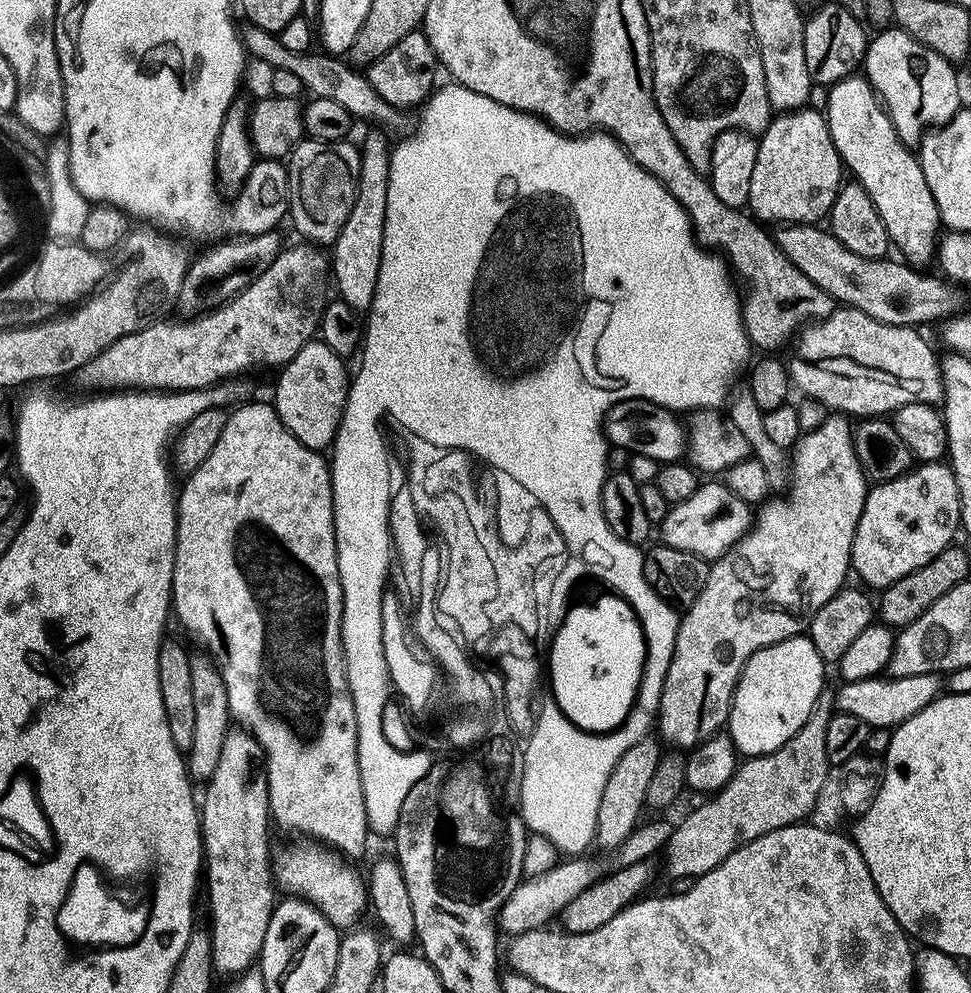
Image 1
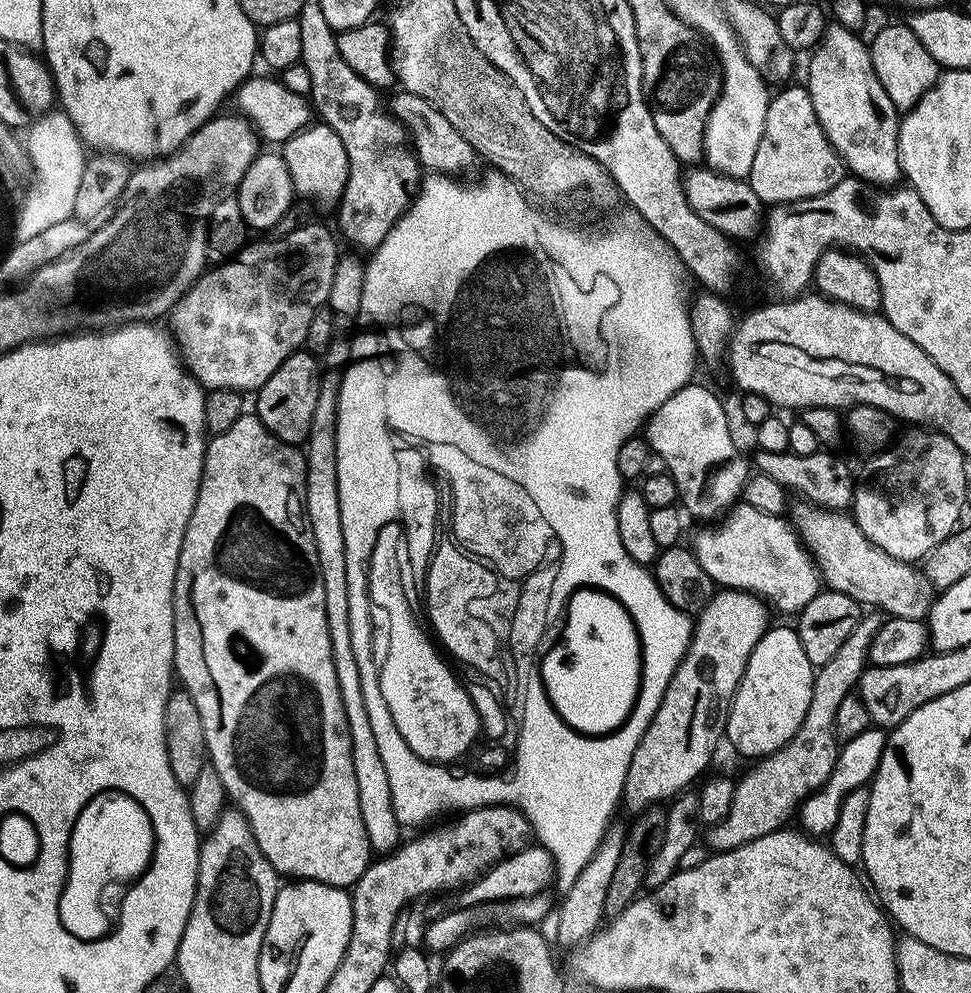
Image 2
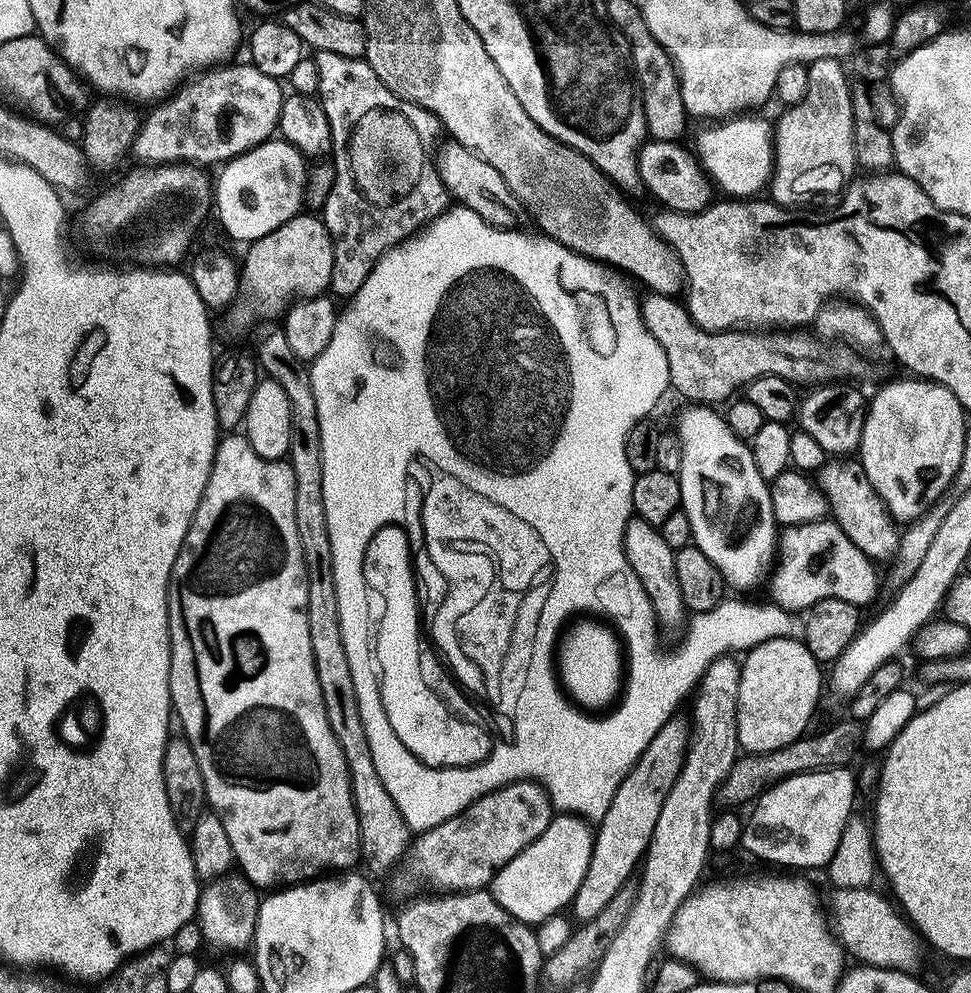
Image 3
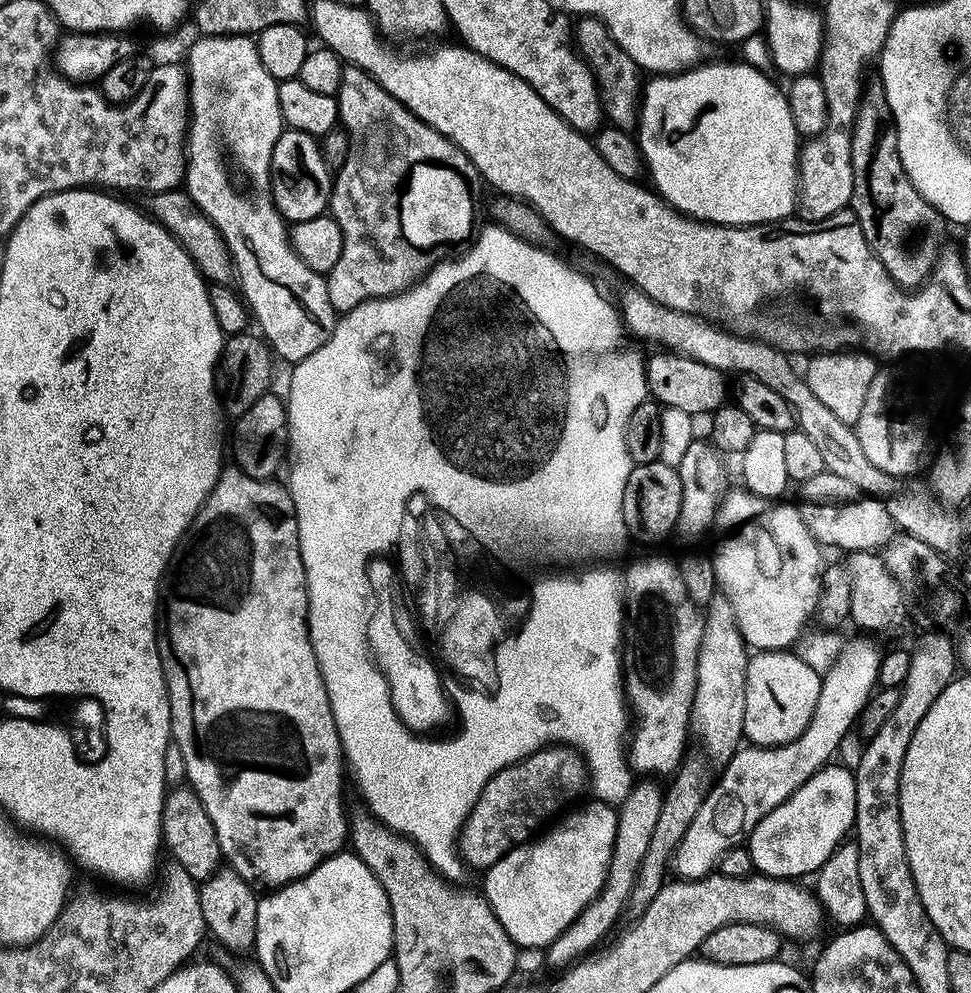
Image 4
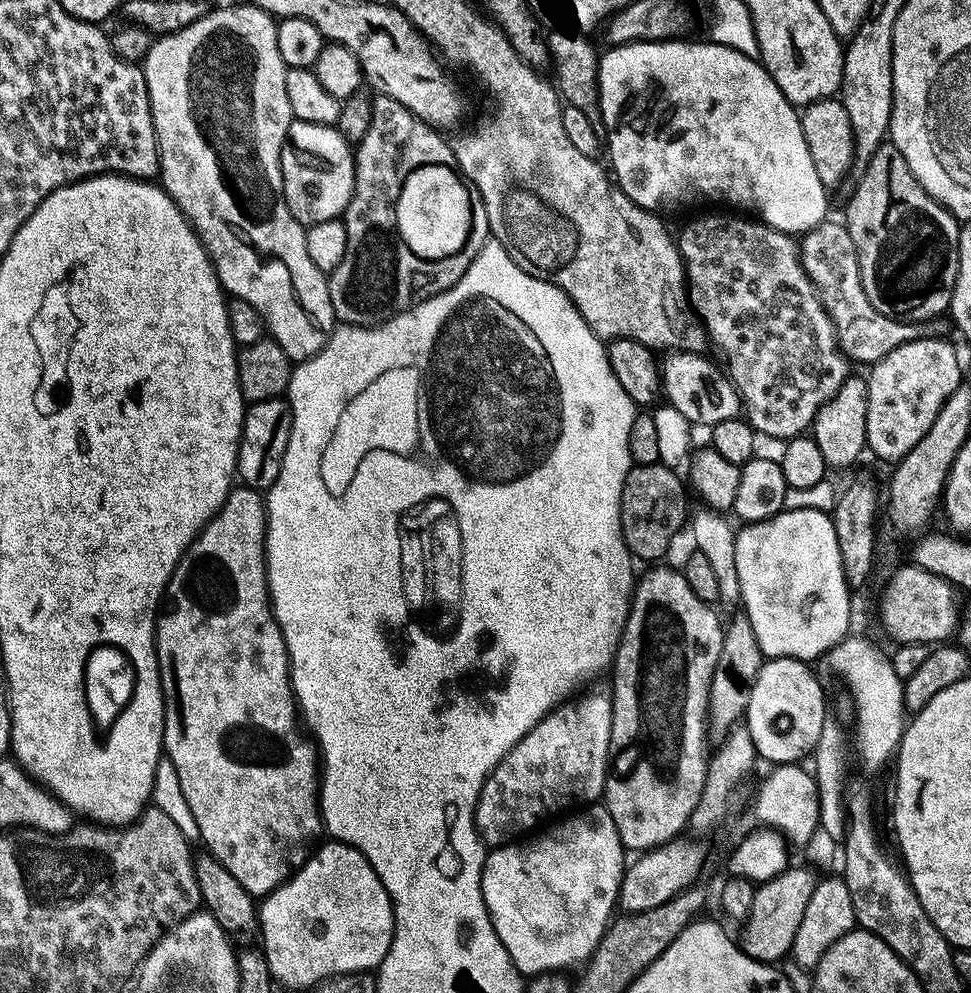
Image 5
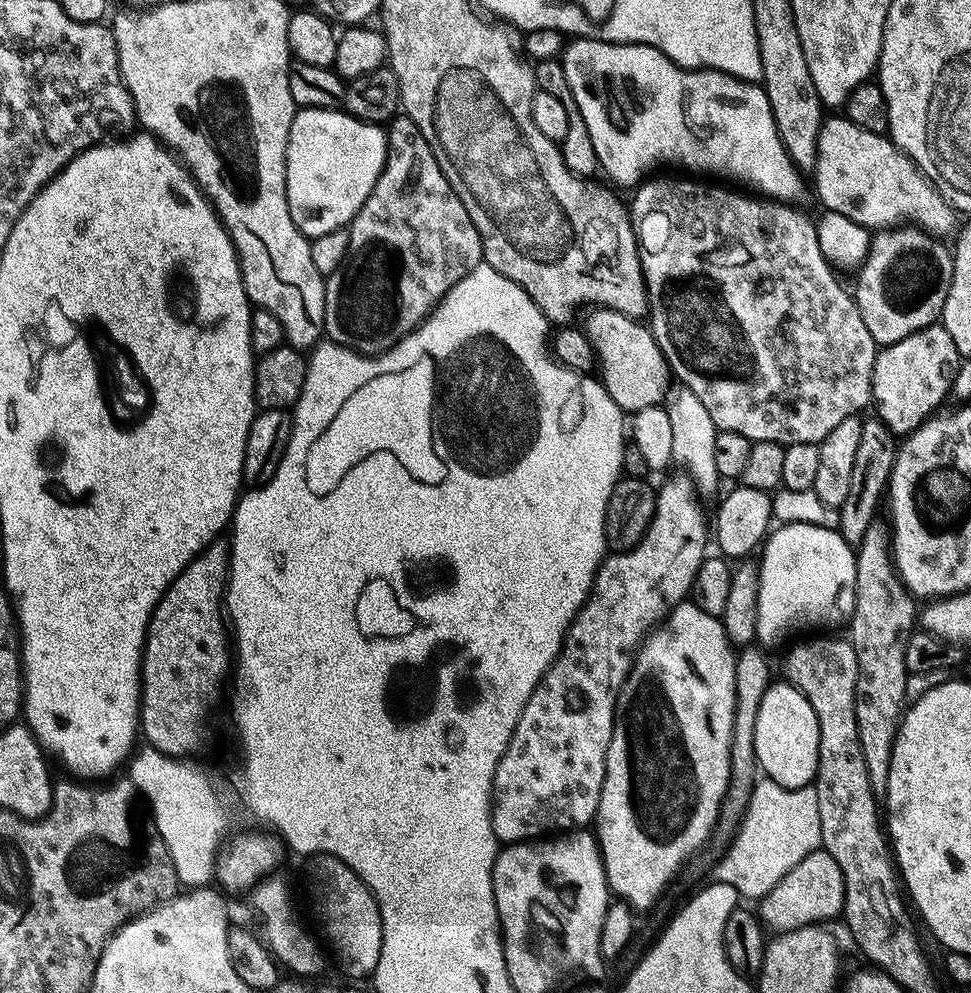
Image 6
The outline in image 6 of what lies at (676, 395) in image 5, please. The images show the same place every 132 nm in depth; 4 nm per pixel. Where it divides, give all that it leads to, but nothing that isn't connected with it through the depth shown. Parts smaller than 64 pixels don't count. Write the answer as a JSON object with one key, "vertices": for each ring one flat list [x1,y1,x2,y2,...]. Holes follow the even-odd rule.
{"vertices":[[596,306,589,312,592,313,582,323,582,331,595,352,595,363,598,372,600,370,600,380,604,383,603,391,625,414,657,407,666,395,666,361,652,337,651,327,613,308]]}

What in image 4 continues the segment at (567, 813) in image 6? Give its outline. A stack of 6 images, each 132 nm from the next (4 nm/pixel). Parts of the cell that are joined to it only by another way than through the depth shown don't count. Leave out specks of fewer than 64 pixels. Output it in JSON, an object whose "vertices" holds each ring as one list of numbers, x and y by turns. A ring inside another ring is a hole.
{"vertices":[[567,746,539,748,534,754,498,770,498,774,486,782,472,813,460,828,460,859,469,869,487,870,494,867,507,852,529,843,537,835,536,827,551,812,564,807,567,809,583,788,585,791,588,783,588,769,583,756]]}

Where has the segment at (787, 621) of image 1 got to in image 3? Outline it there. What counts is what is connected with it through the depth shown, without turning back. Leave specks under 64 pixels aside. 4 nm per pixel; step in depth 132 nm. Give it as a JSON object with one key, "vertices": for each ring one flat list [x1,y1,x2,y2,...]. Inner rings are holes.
{"vertices":[[680,719,668,720,666,726,650,738,650,746,642,750,638,762,618,786,614,802,610,802,610,810,606,810,604,817,598,821,592,837,590,862,586,866,582,886,578,886,570,905,570,912,577,916,577,921,598,918,610,898,614,898,614,894,618,894,618,890,622,890,624,883,633,879,634,873,641,867,654,826,658,826,658,814,662,814,662,802,666,802,666,794,670,794,670,786,674,786,684,765,684,755,688,752,690,724,687,719]]}

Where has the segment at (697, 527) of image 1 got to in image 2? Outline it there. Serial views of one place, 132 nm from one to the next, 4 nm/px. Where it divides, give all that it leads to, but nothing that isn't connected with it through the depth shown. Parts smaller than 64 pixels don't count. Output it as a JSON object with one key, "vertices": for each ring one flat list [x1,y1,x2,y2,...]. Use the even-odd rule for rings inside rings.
{"vertices":[[743,502,737,504,737,508,721,524,702,529,690,541,690,547,696,553,702,570,706,570,713,585,721,589,751,592,753,596,759,596,761,600,771,605,775,611,777,608,780,612,800,613,806,602,810,602,810,598,814,598,822,591,822,573,813,553,800,539,800,533,784,516,762,514,762,510,754,510,754,506]]}

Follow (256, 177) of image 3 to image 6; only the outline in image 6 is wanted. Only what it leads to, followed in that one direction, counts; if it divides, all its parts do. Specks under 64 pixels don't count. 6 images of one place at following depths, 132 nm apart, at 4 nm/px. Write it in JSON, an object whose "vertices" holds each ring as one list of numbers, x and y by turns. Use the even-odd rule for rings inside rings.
{"vertices":[[302,108,296,113,290,126,290,138,286,146,286,198,290,206,290,218,294,218,294,226,304,236,315,238,322,234,330,234,334,230,351,225,352,219,358,214,358,210,366,202,366,198,374,190,378,178,384,169,384,163,388,157,388,138,385,129,378,124,368,124,365,120,359,120,350,115,349,112,334,108]]}

